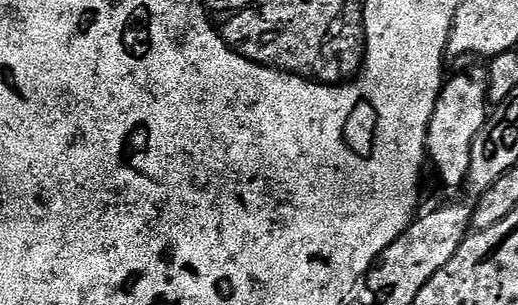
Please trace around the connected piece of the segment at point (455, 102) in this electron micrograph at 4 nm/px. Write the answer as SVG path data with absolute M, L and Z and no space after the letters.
M484 67L457 72L450 80L448 77L444 81L437 105L429 119L429 133L425 143L427 156L449 184L464 185L465 175L471 166L471 146L487 119L488 81L489 77Z

